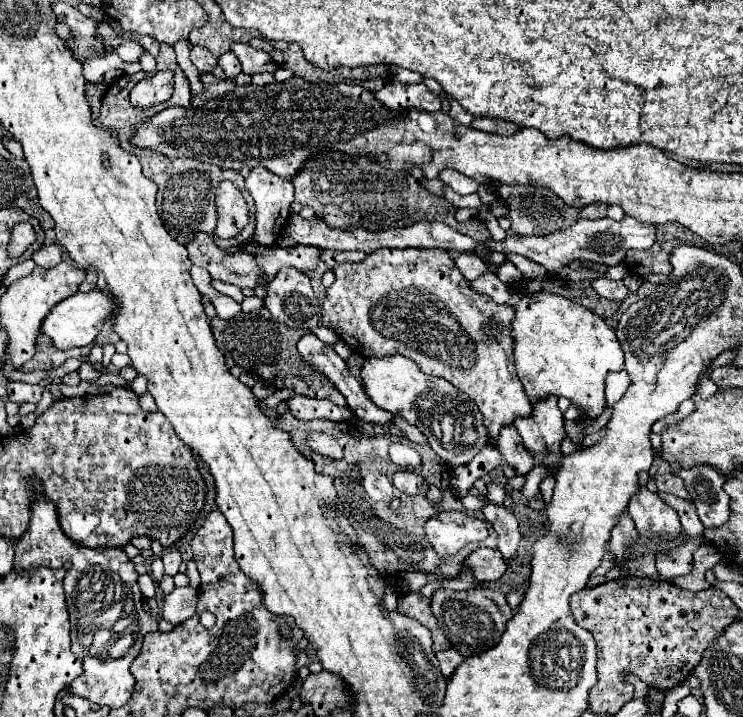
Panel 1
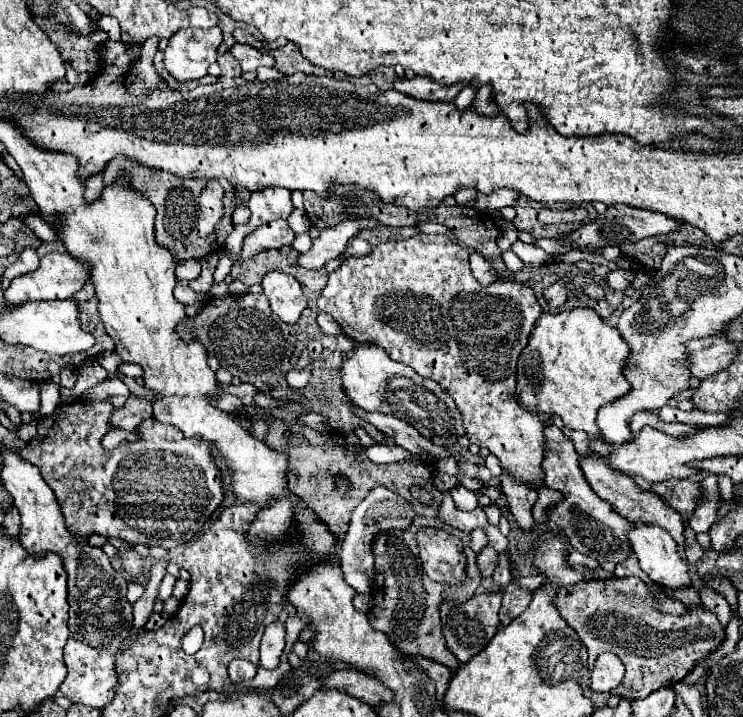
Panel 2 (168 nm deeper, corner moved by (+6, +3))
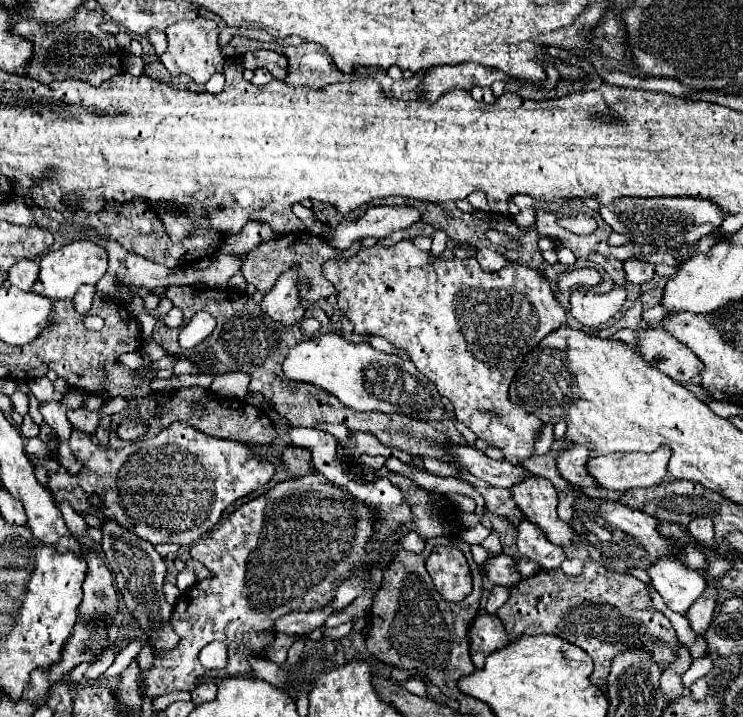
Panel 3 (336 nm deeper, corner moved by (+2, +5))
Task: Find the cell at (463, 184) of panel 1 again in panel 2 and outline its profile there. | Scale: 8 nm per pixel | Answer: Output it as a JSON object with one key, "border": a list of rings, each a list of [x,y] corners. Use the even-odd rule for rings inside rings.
{"border":[[[459,189],[457,195],[455,195],[455,201],[459,205],[465,205],[465,207],[473,207],[475,205],[475,199],[477,199],[475,189]]]}

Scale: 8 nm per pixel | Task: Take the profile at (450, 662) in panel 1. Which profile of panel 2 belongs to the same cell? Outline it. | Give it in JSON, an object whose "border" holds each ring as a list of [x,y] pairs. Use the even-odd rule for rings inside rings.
{"border":[[[421,656],[415,657],[413,662],[427,672],[429,679],[435,681],[435,687],[437,687],[437,699],[441,701],[443,695],[445,695],[445,691],[447,691],[449,679],[451,679],[449,669],[443,667],[443,665],[439,665],[439,663],[433,663],[430,659]]]}

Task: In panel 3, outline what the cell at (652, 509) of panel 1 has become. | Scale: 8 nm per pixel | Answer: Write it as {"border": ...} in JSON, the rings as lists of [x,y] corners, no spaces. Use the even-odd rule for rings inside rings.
{"border":[[[661,557],[647,569],[653,587],[665,599],[667,607],[675,613],[685,615],[693,601],[705,591],[707,583],[703,575],[689,569],[675,557]]]}

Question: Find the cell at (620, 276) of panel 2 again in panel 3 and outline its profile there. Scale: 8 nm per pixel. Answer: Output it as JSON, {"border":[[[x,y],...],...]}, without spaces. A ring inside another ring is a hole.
{"border":[[[627,259],[625,261],[625,277],[629,283],[641,285],[653,279],[655,271],[653,271],[653,263],[645,263],[645,261],[637,261],[637,259]]]}

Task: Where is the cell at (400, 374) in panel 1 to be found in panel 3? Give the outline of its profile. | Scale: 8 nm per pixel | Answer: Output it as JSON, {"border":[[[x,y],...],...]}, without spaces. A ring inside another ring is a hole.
{"border":[[[327,333],[313,339],[303,339],[287,353],[283,373],[287,379],[313,383],[329,391],[343,405],[355,411],[401,413],[425,423],[439,423],[447,417],[447,407],[441,401],[441,393],[433,387],[433,383],[421,377],[411,361],[377,351],[369,343],[349,343],[341,335]]]}

